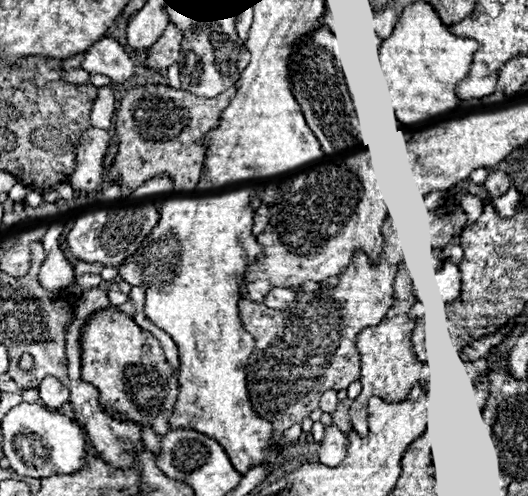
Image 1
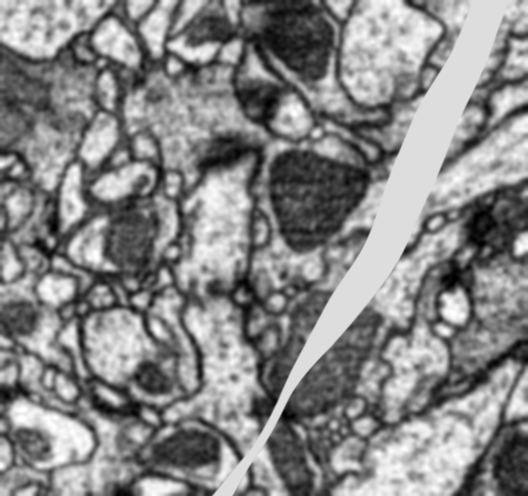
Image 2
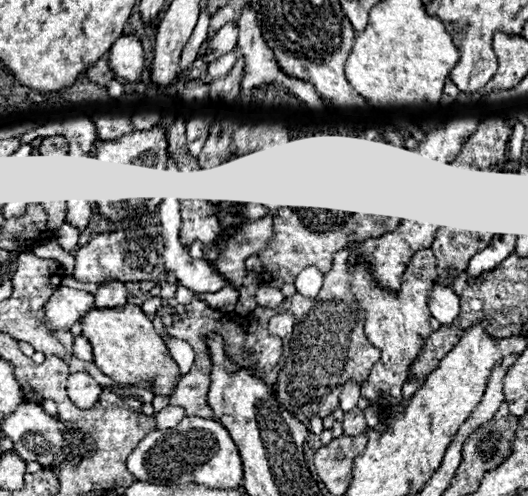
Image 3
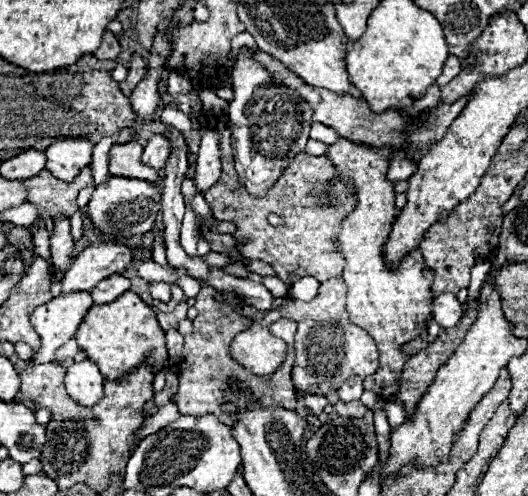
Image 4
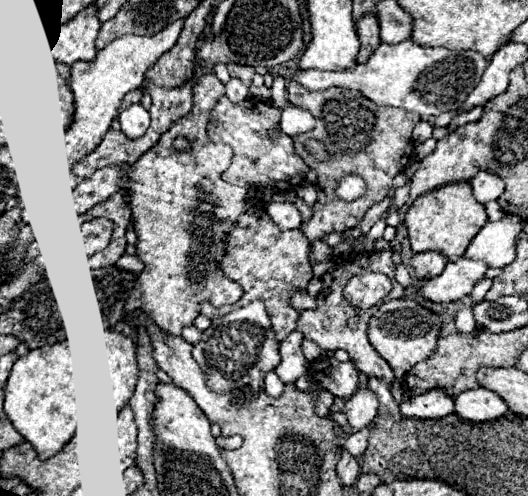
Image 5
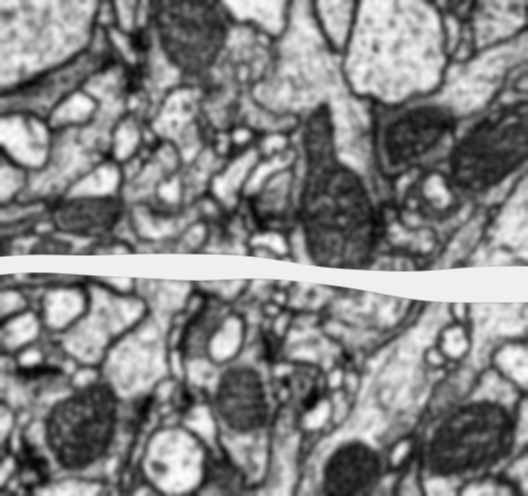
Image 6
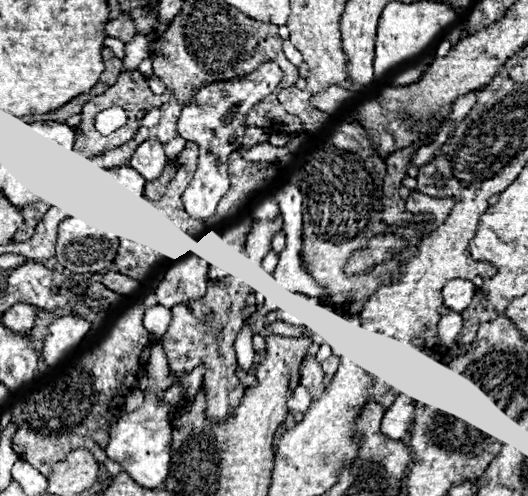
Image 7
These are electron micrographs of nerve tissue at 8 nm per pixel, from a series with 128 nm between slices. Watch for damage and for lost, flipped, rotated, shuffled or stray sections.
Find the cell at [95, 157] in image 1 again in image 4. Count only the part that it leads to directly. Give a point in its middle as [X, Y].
[125, 159]

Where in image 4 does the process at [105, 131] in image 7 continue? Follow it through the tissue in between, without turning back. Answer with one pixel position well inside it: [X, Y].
[65, 159]

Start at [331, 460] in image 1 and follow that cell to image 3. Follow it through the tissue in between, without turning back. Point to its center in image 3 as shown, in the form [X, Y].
[334, 463]

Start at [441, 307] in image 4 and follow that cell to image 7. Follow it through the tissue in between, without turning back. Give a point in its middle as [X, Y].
[458, 293]

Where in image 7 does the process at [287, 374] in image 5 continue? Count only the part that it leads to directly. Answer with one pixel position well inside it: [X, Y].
[255, 136]

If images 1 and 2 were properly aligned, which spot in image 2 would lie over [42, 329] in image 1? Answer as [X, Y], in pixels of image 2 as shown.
[53, 336]

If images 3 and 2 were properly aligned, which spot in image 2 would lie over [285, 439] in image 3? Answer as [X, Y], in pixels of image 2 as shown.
[290, 435]

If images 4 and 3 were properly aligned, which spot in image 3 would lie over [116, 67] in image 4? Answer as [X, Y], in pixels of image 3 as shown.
[119, 86]

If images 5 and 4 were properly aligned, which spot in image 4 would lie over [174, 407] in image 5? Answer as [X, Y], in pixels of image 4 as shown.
[308, 60]

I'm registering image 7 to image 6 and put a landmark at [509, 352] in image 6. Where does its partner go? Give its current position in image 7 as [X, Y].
[518, 300]

